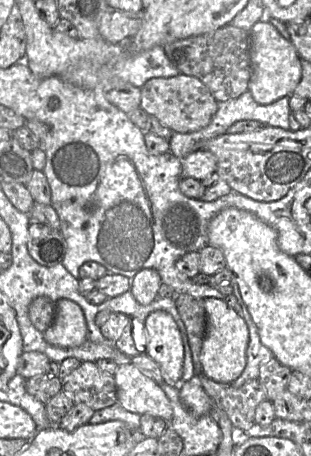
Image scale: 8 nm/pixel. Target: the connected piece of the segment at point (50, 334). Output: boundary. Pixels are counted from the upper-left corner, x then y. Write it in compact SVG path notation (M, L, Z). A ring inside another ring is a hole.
M69 299L57 301L55 319L44 332L45 340L57 347L74 348L88 340L88 333L82 308Z

